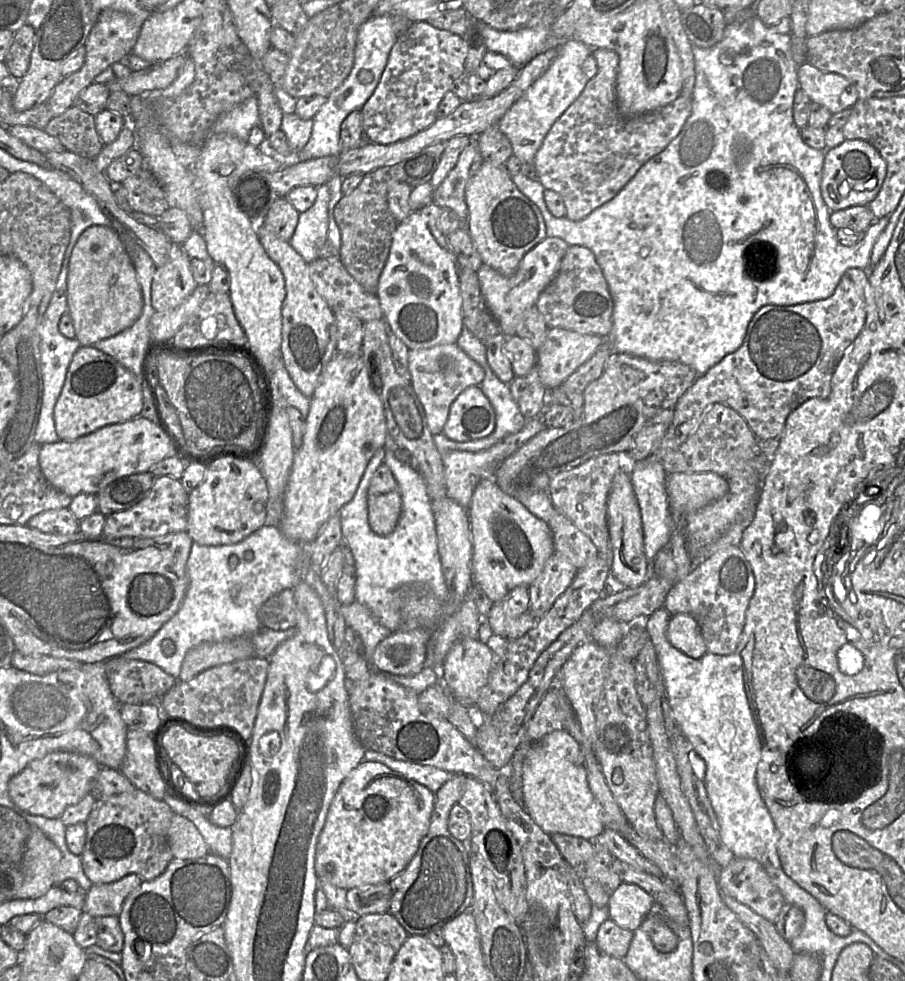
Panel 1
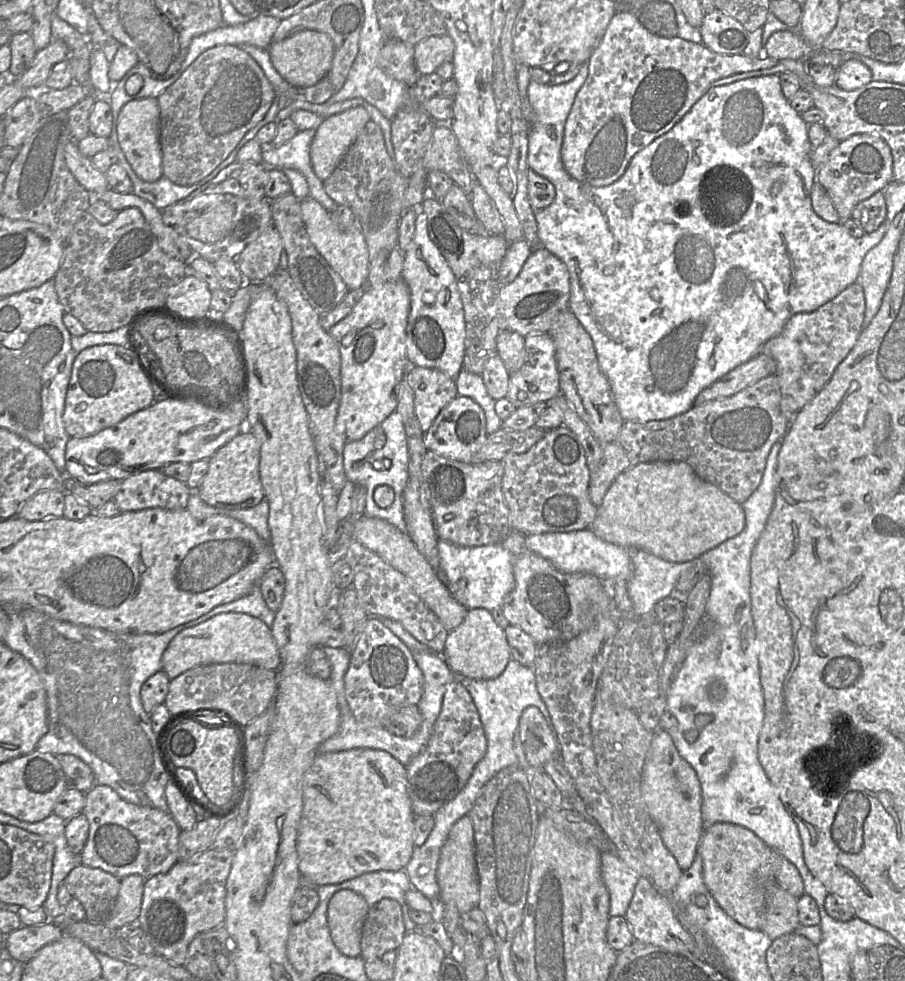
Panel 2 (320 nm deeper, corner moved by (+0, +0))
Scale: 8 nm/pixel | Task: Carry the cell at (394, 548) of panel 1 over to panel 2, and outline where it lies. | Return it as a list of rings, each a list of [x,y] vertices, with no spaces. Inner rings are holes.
[[[397,410],[392,412],[380,426],[369,431],[362,439],[347,441],[344,446],[343,458],[343,467],[347,481],[351,481],[357,486],[362,486],[366,491],[364,515],[386,520],[400,531],[406,532],[402,494],[408,479],[409,454],[406,433],[401,416]],[[379,432],[384,432],[386,443],[383,448],[376,449],[374,440]],[[383,485],[390,486],[394,491],[394,501],[387,508],[379,507],[374,501],[374,491],[377,487]]]

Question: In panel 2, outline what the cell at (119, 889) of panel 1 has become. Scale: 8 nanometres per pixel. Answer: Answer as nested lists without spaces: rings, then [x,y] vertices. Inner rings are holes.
[[[138,874],[129,875],[121,880],[114,907],[103,922],[106,927],[117,930],[137,921],[141,911],[144,883],[145,879]]]

